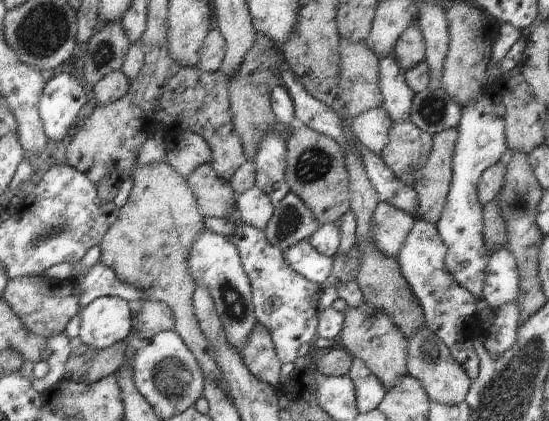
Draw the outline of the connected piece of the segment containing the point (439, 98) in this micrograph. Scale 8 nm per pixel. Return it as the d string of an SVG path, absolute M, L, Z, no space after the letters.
M442 88L427 89L414 95L409 120L433 136L439 131L457 128L461 113L462 106Z

